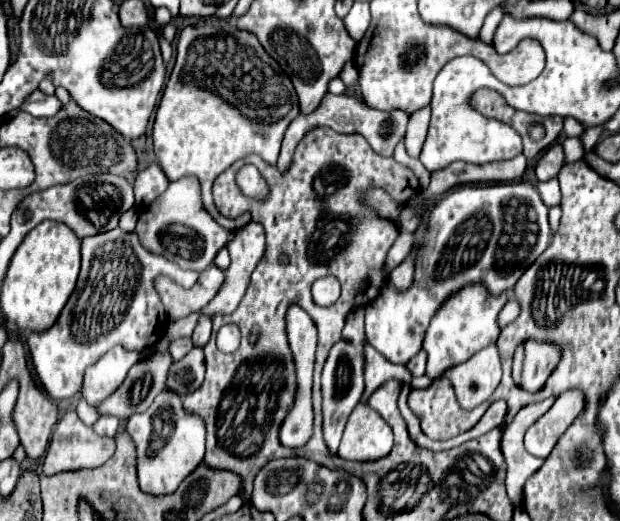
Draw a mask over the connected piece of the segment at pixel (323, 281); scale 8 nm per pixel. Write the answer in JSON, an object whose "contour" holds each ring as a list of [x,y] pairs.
{"contour":[[[326,275],[312,283],[311,294],[316,305],[331,306],[340,297],[341,286],[336,277]]]}

